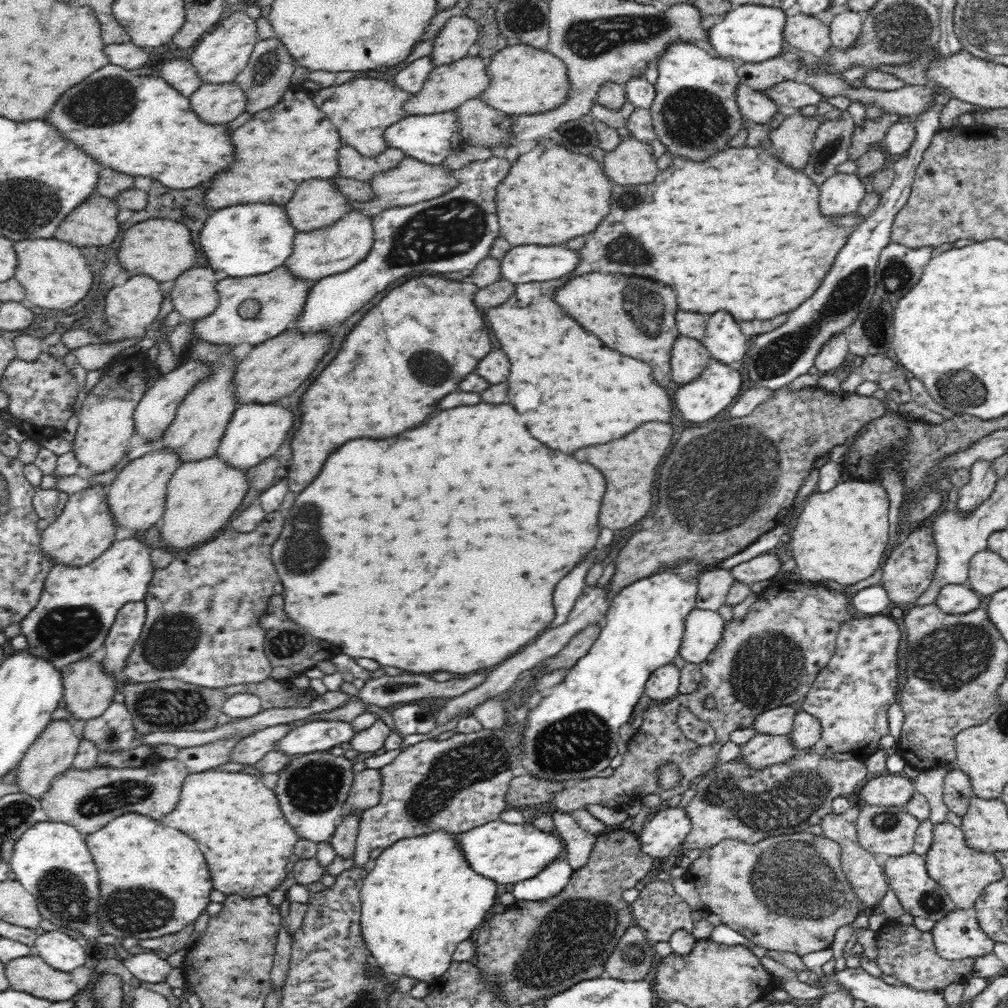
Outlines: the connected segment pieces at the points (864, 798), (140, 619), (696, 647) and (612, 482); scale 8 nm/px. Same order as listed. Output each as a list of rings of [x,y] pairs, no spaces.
[[[905,774],[874,777],[857,790],[861,804],[872,806],[902,806],[916,792],[914,781]]]
[[[146,602],[128,603],[117,612],[116,620],[100,652],[100,661],[108,672],[121,675],[128,656],[141,635],[146,620]]]
[[[693,608],[685,620],[685,633],[679,650],[681,662],[704,662],[722,638],[725,624],[718,611]]]
[[[652,422],[652,424],[644,424],[636,428],[636,432],[630,432],[622,440],[614,440],[612,444],[584,448],[574,454],[576,460],[584,460],[596,466],[606,476],[608,490],[606,490],[604,504],[600,510],[602,528],[626,529],[648,516],[652,508],[652,488],[656,480],[656,468],[672,442],[672,434],[674,432],[670,424]]]

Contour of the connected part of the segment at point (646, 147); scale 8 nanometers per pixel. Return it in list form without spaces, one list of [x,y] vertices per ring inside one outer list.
[[[633,136],[622,137],[621,143],[613,151],[606,151],[601,165],[613,183],[638,186],[654,182],[660,172],[656,161],[651,145]]]

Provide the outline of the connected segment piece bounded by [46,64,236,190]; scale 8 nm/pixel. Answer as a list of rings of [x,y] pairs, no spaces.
[[[114,64],[70,88],[46,120],[94,156],[102,167],[134,177],[150,176],[168,188],[200,187],[236,160],[232,136],[226,132],[232,129],[227,124],[202,121],[192,110],[189,97],[162,77],[133,76]]]

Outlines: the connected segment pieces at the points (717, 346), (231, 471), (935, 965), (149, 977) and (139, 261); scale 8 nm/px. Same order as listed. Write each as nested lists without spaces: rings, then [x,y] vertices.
[[[714,312],[708,318],[701,342],[712,357],[724,364],[744,360],[752,336],[740,330],[740,324],[728,312]]]
[[[215,453],[208,458],[182,463],[168,487],[168,500],[159,523],[166,542],[162,545],[179,553],[214,537],[215,531],[229,523],[232,514],[250,492],[250,479],[248,470],[228,465],[228,461],[220,459]]]
[[[888,923],[888,933],[877,940],[876,963],[882,973],[894,976],[903,985],[916,991],[944,991],[954,983],[966,982],[974,972],[974,959],[947,960],[937,954],[931,931],[920,931],[914,925]]]
[[[154,953],[138,954],[122,962],[136,979],[149,984],[165,982],[173,969],[168,960],[162,960]]]
[[[148,219],[126,230],[118,252],[118,260],[126,270],[148,275],[158,282],[176,280],[183,272],[198,264],[200,250],[186,224],[168,219]]]

